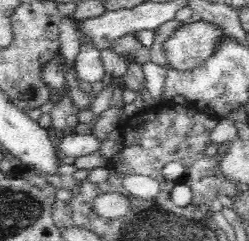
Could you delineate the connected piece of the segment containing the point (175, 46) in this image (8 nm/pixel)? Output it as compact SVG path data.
M187 21L171 34L167 42L163 42L163 52L167 55L171 68L193 70L217 52L219 42L225 36L225 29L213 22Z

